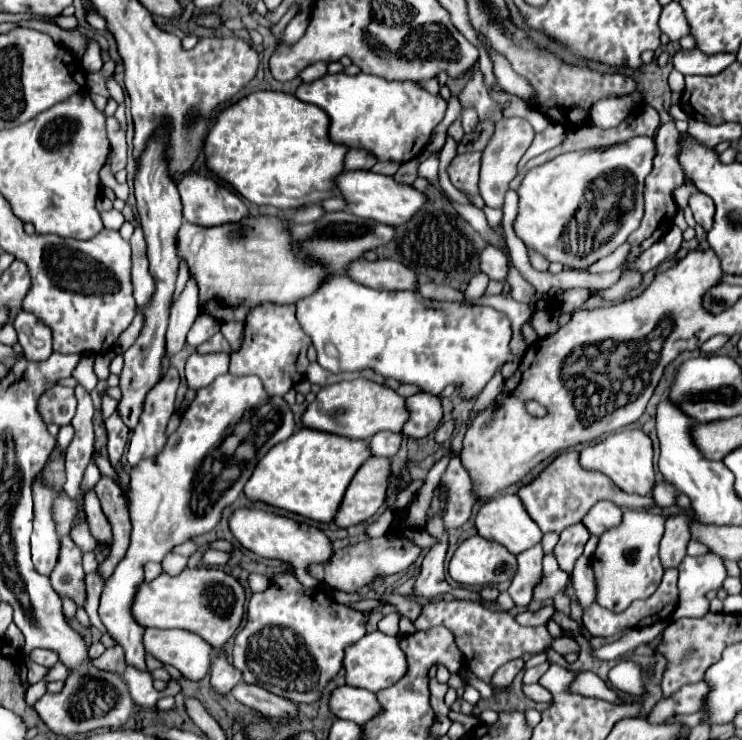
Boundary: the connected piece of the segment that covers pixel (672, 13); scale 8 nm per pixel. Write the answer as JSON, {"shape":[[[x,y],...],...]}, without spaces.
{"shape":[[[670,2],[662,6],[662,14],[658,20],[662,34],[666,34],[672,42],[678,42],[682,36],[688,34],[688,22],[684,18],[684,10],[680,10],[678,2]]]}

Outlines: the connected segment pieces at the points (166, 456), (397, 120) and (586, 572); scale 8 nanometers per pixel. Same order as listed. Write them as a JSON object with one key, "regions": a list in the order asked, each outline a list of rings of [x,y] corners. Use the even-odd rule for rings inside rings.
{"regions":[[[[222,374],[216,378],[216,382],[196,392],[190,408],[182,414],[178,430],[168,436],[164,448],[154,458],[142,460],[130,468],[130,492],[128,492],[128,510],[132,522],[130,546],[126,556],[118,562],[114,574],[106,580],[98,608],[98,614],[108,634],[116,644],[124,648],[124,658],[128,666],[142,672],[148,670],[144,660],[144,646],[140,646],[140,634],[144,634],[144,628],[136,626],[136,622],[132,622],[132,614],[128,614],[128,602],[132,602],[136,586],[144,580],[142,566],[146,562],[162,562],[164,556],[174,546],[214,530],[222,518],[224,508],[230,506],[242,494],[242,488],[248,482],[258,460],[272,446],[288,440],[288,436],[294,432],[294,424],[296,422],[290,406],[284,402],[284,398],[270,396],[264,390],[260,378],[256,376],[238,378],[232,374]]],[[[328,74],[310,84],[300,84],[296,98],[322,108],[330,118],[328,136],[348,148],[364,148],[380,162],[408,162],[424,152],[432,130],[446,112],[446,102],[436,94],[420,90],[416,82],[388,82],[370,74]]],[[[580,556],[574,564],[572,570],[572,584],[576,588],[576,596],[578,602],[582,604],[582,608],[590,606],[596,600],[596,592],[594,592],[594,574],[592,574],[592,566],[590,560],[586,556]]]]}

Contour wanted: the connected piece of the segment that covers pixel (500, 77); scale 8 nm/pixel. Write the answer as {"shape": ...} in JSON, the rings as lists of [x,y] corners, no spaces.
{"shape":[[[490,52],[490,58],[492,58],[492,64],[494,64],[494,74],[496,74],[496,80],[498,84],[512,96],[518,96],[522,100],[530,100],[532,96],[532,86],[520,78],[516,72],[512,72],[508,60],[504,56],[498,56],[496,52]]]}

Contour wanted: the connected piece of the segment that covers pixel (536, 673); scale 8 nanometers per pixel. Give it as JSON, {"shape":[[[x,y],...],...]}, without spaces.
{"shape":[[[544,662],[544,664],[540,664],[540,666],[534,666],[534,668],[528,668],[526,672],[524,672],[524,678],[522,678],[522,682],[524,684],[536,684],[538,680],[540,680],[540,676],[548,670],[548,662]]]}

